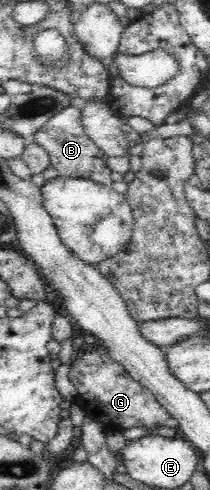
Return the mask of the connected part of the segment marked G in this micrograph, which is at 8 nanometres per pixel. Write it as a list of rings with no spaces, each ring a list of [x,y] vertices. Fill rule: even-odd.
[[[99,347],[92,352],[73,350],[70,362],[69,378],[77,389],[77,401],[85,414],[94,417],[105,429],[124,431],[133,427],[146,427],[148,430],[166,427],[178,432],[176,419],[164,410],[152,392],[138,383],[120,364],[114,363],[105,350]]]

